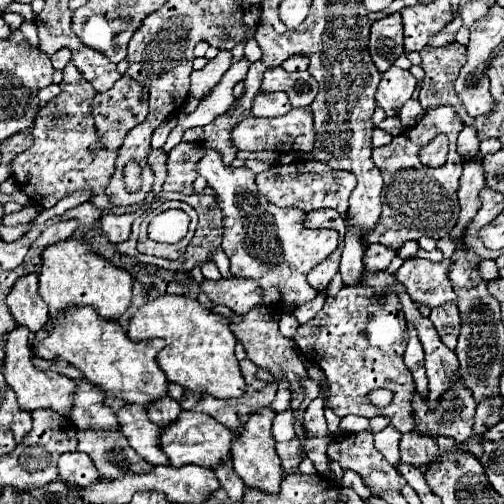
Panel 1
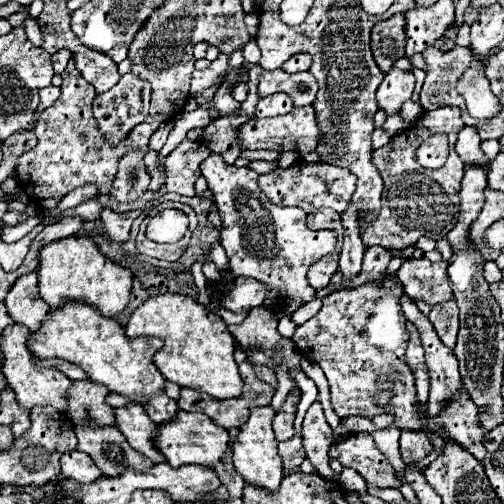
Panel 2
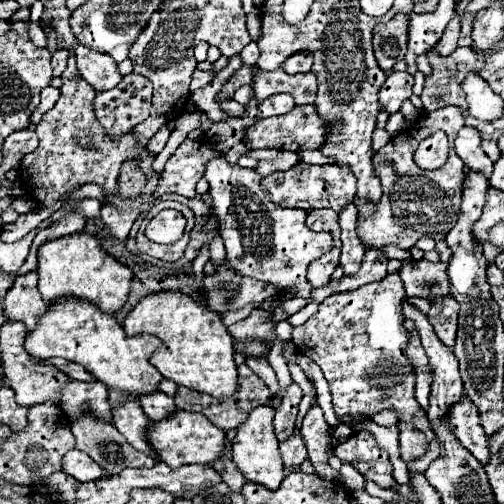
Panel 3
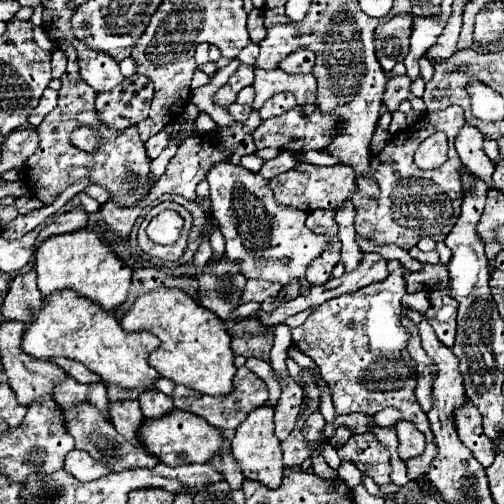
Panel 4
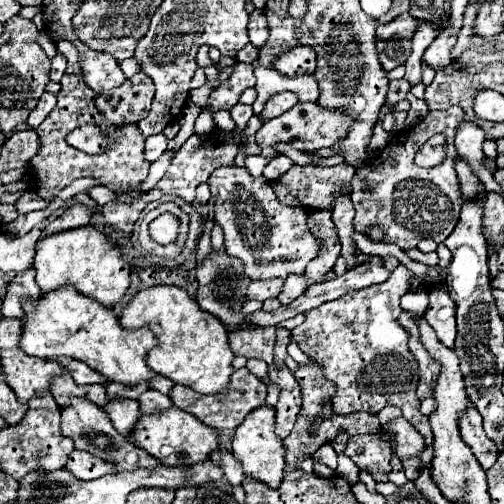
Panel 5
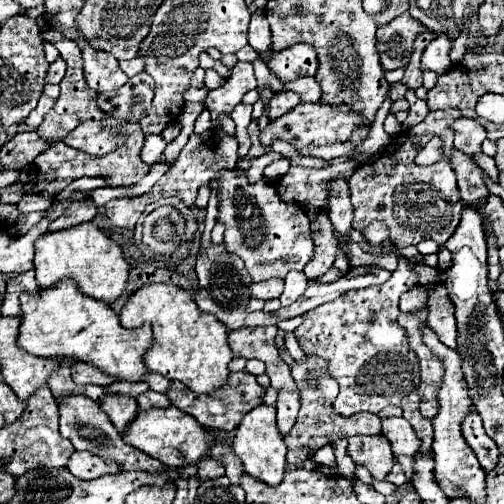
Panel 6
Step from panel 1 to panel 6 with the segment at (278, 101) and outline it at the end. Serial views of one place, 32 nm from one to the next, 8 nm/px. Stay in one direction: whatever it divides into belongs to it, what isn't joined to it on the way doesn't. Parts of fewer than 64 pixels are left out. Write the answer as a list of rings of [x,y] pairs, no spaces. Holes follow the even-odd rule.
[[[282,92],[282,94],[274,94],[274,98],[270,100],[270,112],[268,116],[274,120],[274,118],[280,118],[284,116],[286,112],[290,112],[294,106],[300,104],[300,96],[296,92]]]

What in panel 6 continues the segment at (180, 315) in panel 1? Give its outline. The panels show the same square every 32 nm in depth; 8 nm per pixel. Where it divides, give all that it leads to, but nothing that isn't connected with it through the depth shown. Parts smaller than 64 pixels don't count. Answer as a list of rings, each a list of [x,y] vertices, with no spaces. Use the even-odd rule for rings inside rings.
[[[146,284],[138,288],[120,310],[120,324],[124,328],[136,328],[148,322],[154,332],[152,348],[144,352],[144,364],[148,370],[180,380],[192,392],[206,394],[228,378],[228,362],[232,350],[228,348],[228,328],[212,314],[202,312],[190,294],[176,284]]]

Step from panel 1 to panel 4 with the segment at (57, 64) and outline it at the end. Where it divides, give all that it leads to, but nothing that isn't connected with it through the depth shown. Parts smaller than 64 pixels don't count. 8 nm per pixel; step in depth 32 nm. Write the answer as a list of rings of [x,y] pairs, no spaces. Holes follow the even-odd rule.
[[[56,50],[52,56],[52,78],[60,78],[66,70],[66,54],[62,50]]]

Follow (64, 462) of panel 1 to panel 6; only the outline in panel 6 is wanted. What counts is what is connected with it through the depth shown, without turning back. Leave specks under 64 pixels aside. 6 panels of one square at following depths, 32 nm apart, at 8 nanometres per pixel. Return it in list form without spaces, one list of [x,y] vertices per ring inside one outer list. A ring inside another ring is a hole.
[[[74,452],[70,456],[66,468],[80,480],[92,480],[92,478],[100,478],[106,474],[118,474],[120,472],[118,462],[114,462],[114,460],[106,462],[92,452]]]

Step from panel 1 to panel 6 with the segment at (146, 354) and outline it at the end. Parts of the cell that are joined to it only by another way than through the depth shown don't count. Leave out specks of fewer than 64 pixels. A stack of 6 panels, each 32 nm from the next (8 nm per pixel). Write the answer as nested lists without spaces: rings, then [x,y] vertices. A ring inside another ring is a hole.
[[[62,280],[56,288],[44,288],[36,294],[24,292],[20,296],[20,308],[18,344],[26,352],[42,358],[76,358],[118,380],[144,380],[146,366],[142,352],[152,346],[152,328],[148,324],[132,330],[120,326],[118,314],[108,304],[84,296],[74,280]]]

